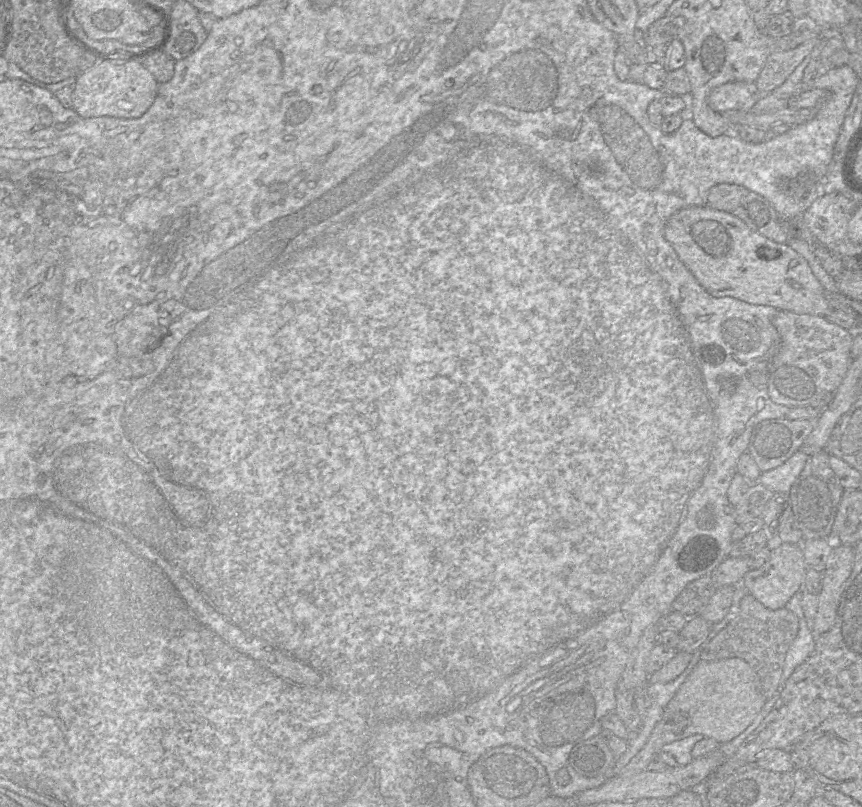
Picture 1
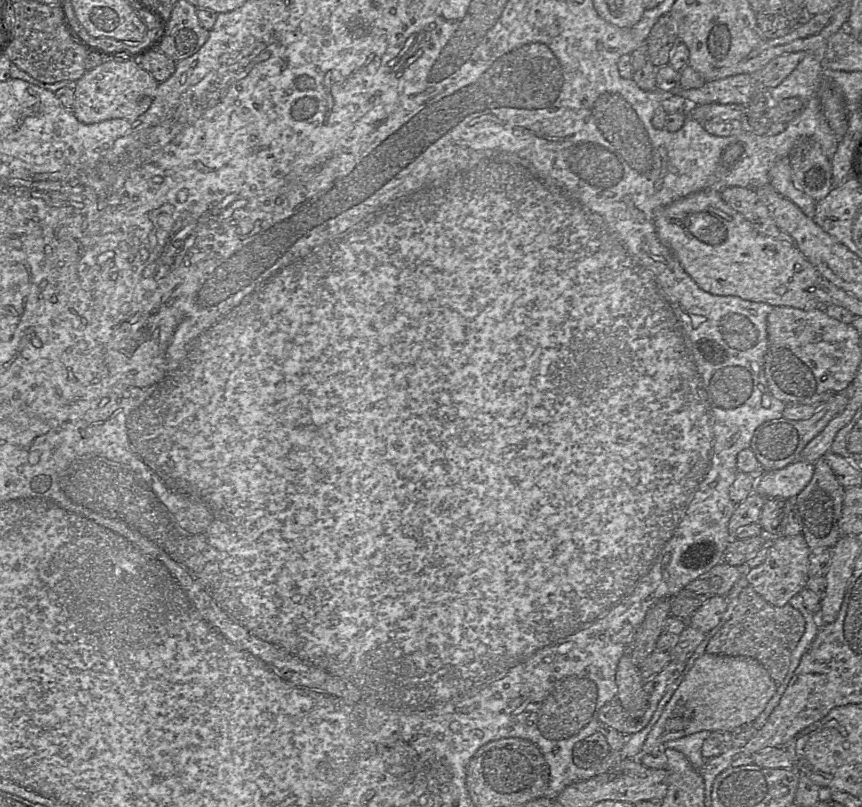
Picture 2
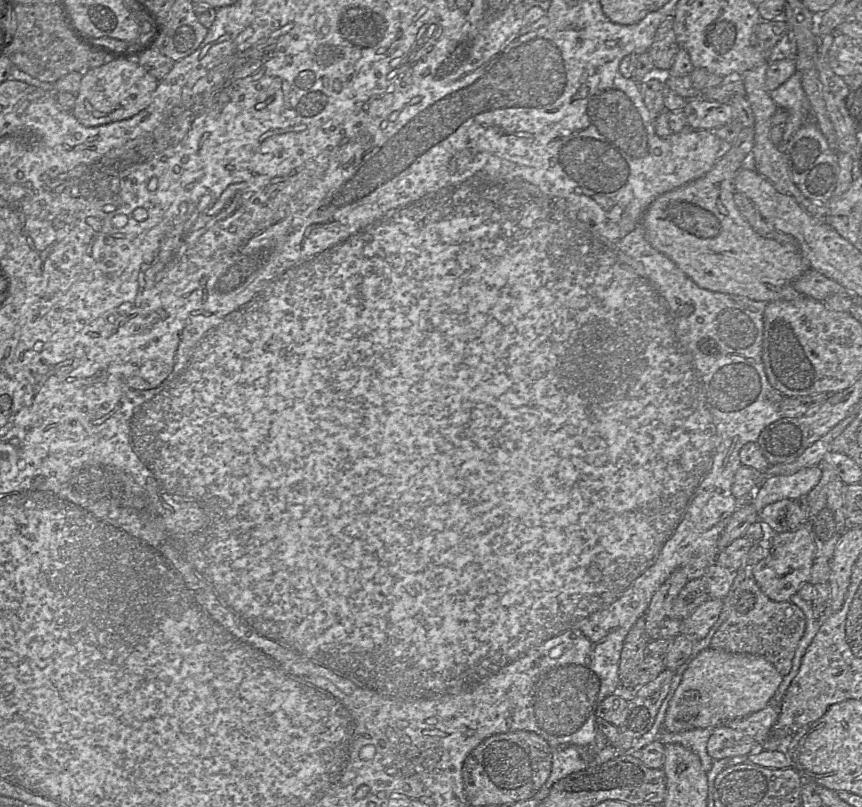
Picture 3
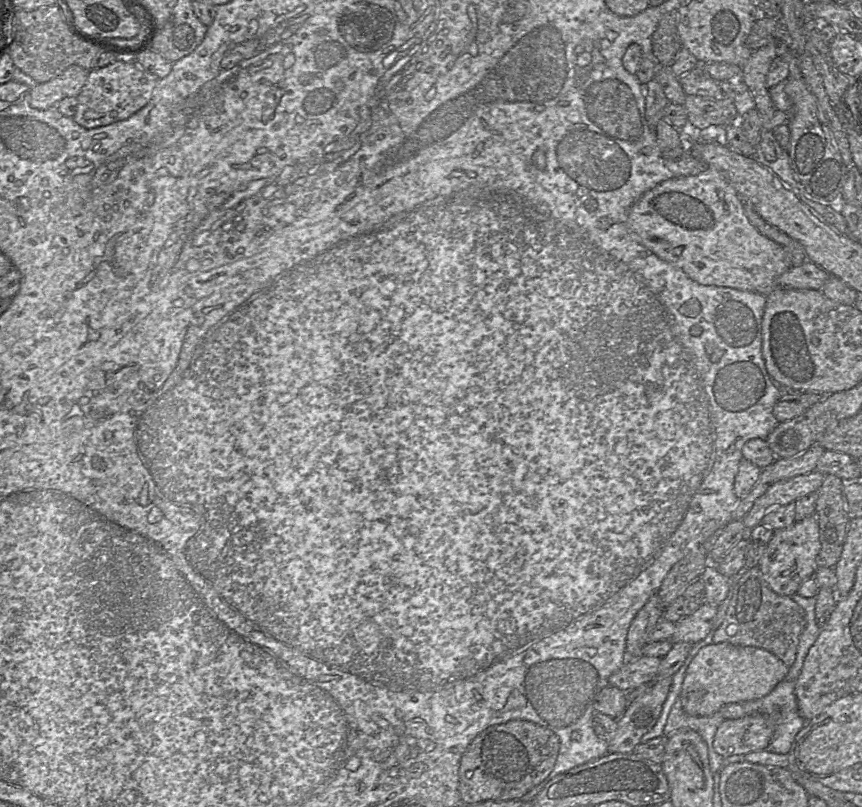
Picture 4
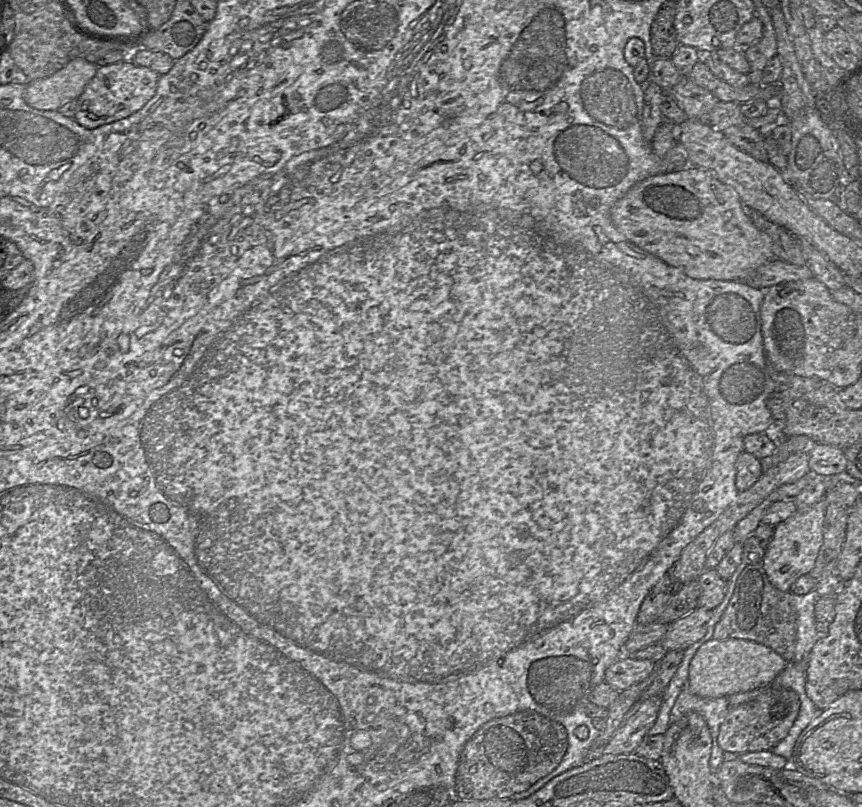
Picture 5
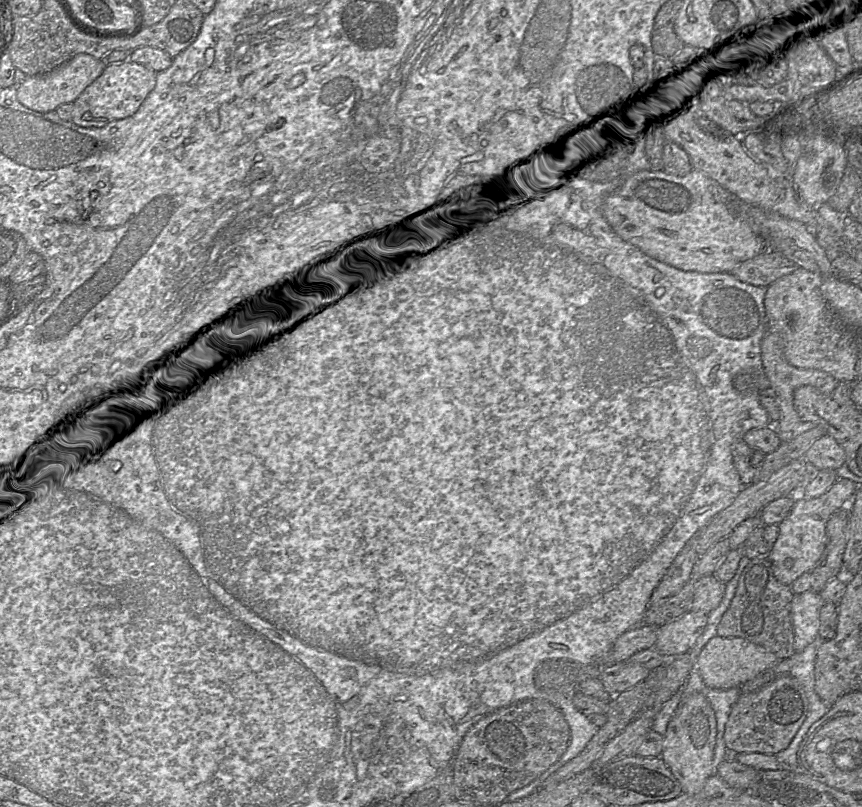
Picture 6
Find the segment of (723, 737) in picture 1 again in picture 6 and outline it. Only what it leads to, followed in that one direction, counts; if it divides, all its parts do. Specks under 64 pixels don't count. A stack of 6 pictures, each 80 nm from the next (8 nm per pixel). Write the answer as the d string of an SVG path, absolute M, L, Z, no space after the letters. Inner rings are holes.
M715 636L705 644L697 656L695 667L707 687L729 689L742 686L772 668L779 660L774 653L746 639Z

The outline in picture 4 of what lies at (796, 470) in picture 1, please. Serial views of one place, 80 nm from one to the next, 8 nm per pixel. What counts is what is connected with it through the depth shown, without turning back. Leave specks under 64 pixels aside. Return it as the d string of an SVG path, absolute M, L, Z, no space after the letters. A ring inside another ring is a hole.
M814 470L808 474L780 480L772 484L753 504L742 522L747 530L761 523L765 513L780 505L795 502L798 498L816 492L822 485L824 474Z

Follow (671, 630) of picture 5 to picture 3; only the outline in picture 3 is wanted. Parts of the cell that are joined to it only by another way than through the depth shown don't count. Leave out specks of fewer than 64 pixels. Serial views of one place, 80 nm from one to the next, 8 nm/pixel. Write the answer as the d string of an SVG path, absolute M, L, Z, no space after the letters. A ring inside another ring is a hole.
M709 598L680 623L680 634L691 639L701 640L708 634L718 620L723 607L723 600Z

